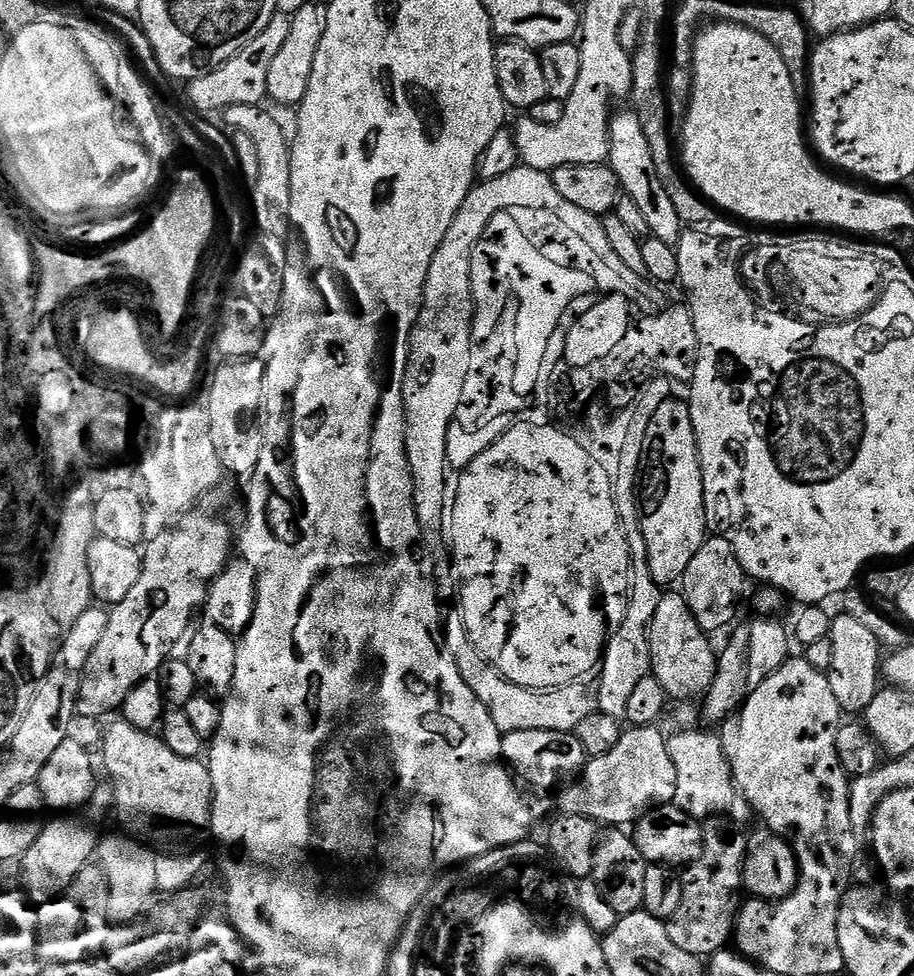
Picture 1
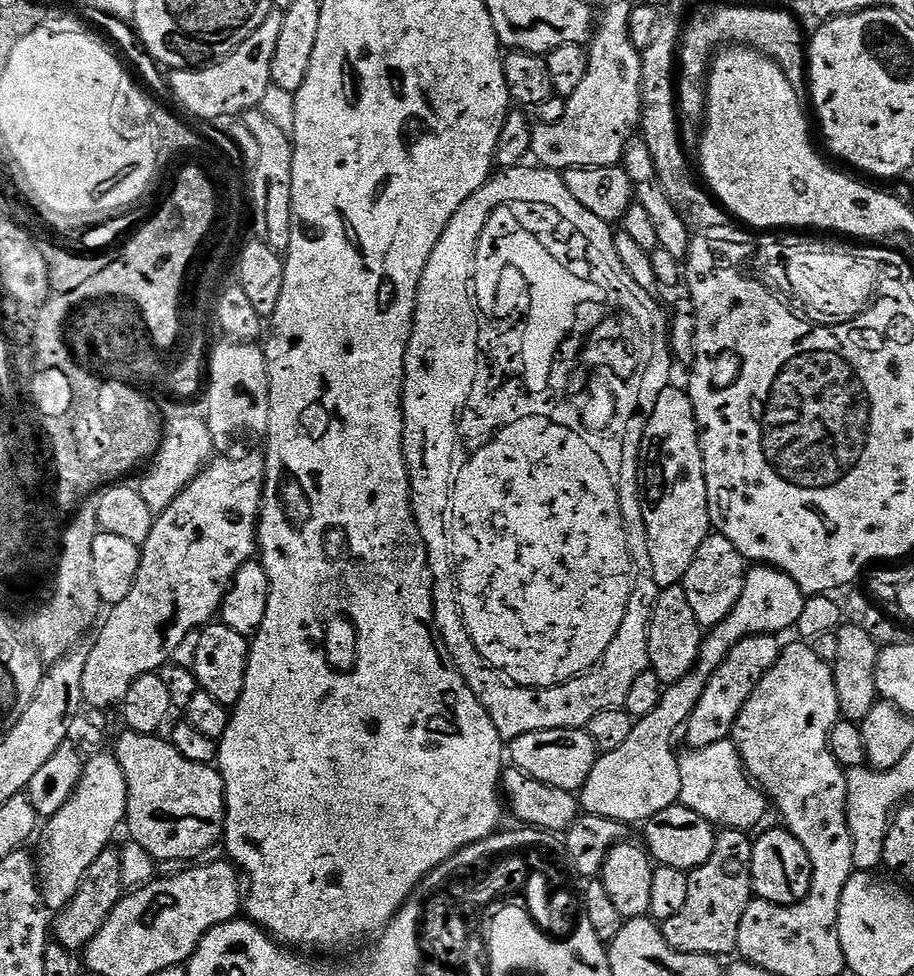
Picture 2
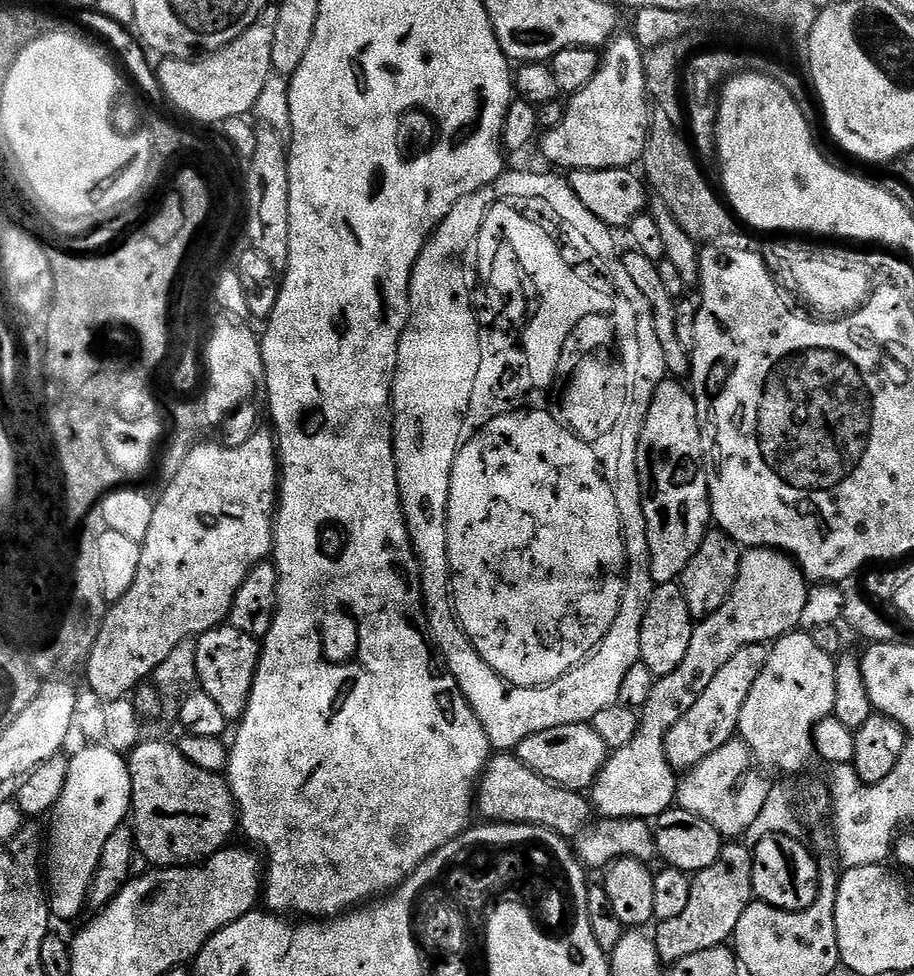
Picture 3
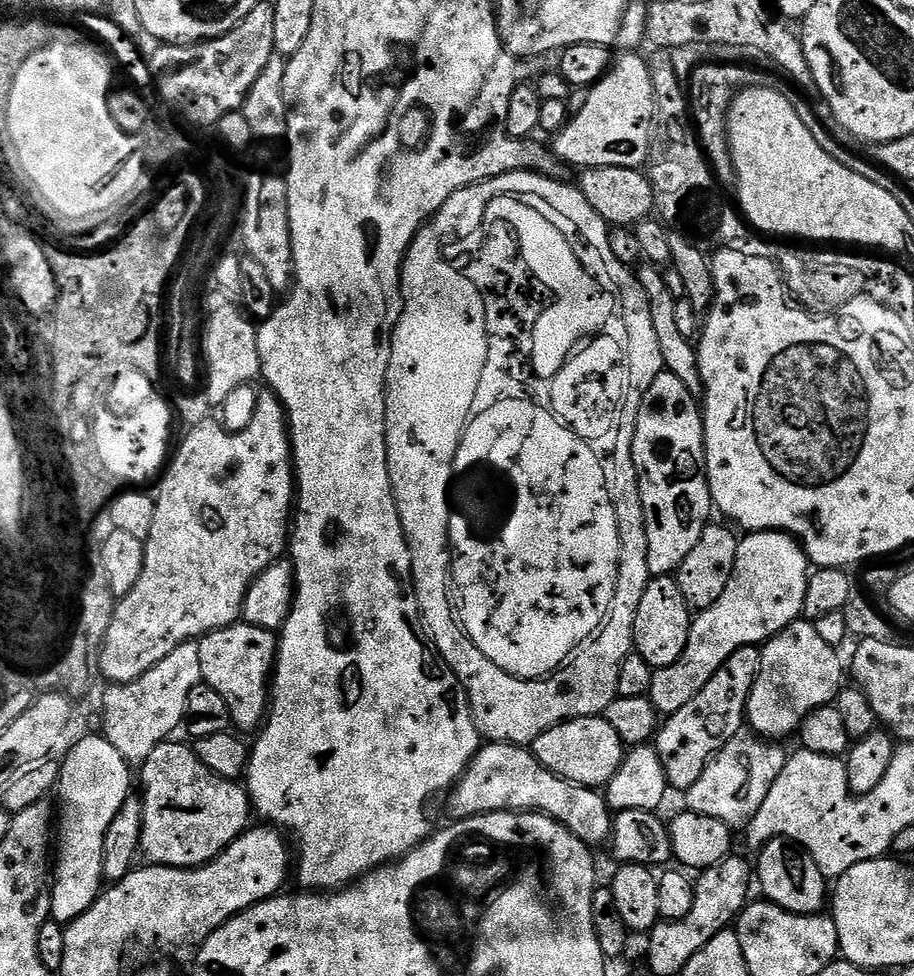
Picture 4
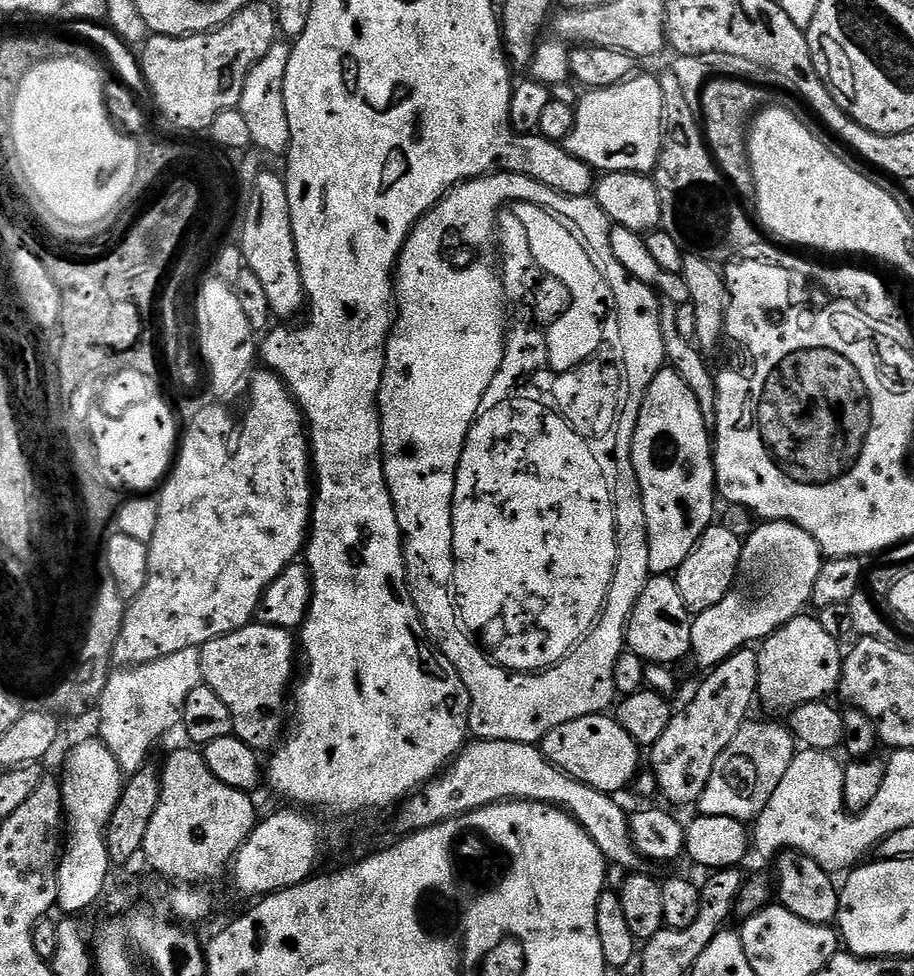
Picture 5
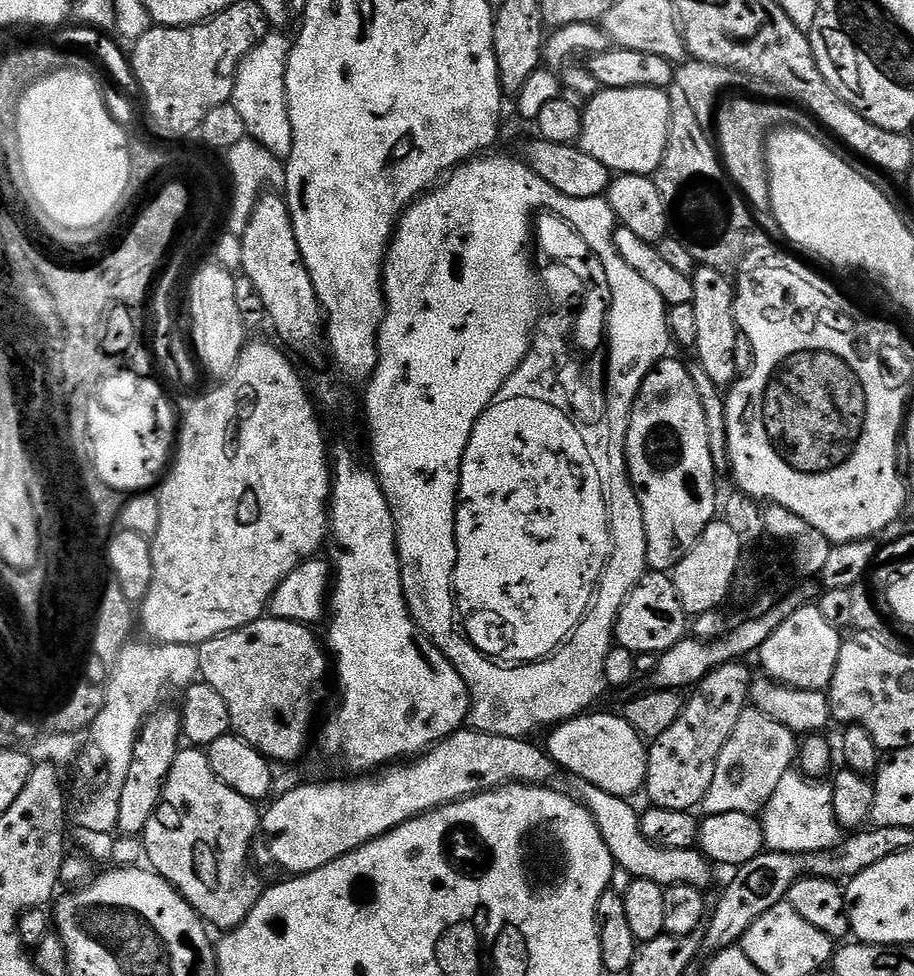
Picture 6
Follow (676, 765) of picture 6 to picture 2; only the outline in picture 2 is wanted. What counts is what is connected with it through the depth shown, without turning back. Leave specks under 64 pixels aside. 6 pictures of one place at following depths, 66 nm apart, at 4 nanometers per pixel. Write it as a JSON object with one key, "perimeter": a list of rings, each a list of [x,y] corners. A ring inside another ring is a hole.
{"perimeter":[[[751,636],[733,646],[722,666],[714,670],[702,698],[698,698],[698,706],[694,706],[682,729],[682,737],[689,749],[714,746],[714,742],[722,742],[731,737],[742,706],[746,706],[758,682],[762,682],[762,678],[778,662],[782,651],[781,641],[778,641],[776,636]]]}

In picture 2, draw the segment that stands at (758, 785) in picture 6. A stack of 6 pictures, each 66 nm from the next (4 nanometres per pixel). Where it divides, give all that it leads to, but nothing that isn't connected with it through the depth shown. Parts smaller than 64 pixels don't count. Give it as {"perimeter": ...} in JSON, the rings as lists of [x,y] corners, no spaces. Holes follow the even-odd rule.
{"perimeter":[[[731,739],[722,742],[714,742],[714,746],[694,748],[685,751],[679,757],[680,773],[682,774],[682,790],[680,791],[679,803],[686,805],[694,814],[702,814],[717,829],[733,828],[739,832],[751,833],[762,822],[762,818],[769,815],[770,801],[759,787],[754,783],[748,771],[744,769],[744,763],[740,758],[740,752],[736,749]]]}

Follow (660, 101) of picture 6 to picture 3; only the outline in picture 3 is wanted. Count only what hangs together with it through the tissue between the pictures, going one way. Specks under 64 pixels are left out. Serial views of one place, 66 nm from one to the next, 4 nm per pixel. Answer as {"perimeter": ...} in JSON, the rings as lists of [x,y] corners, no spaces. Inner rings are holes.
{"perimeter":[[[617,34],[608,41],[600,57],[600,68],[586,82],[581,92],[567,101],[564,117],[558,126],[547,129],[539,141],[544,156],[560,168],[632,168],[644,159],[648,145],[648,125],[650,123],[650,101],[646,90],[644,73],[645,49],[630,34]]]}

